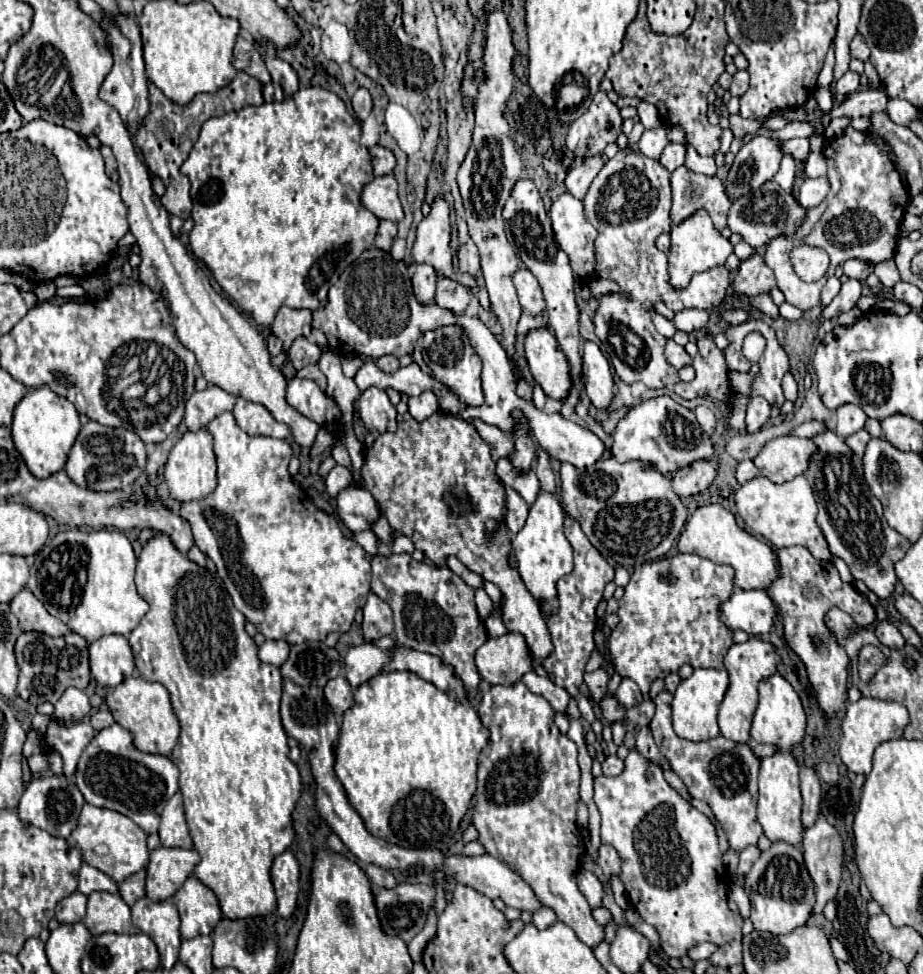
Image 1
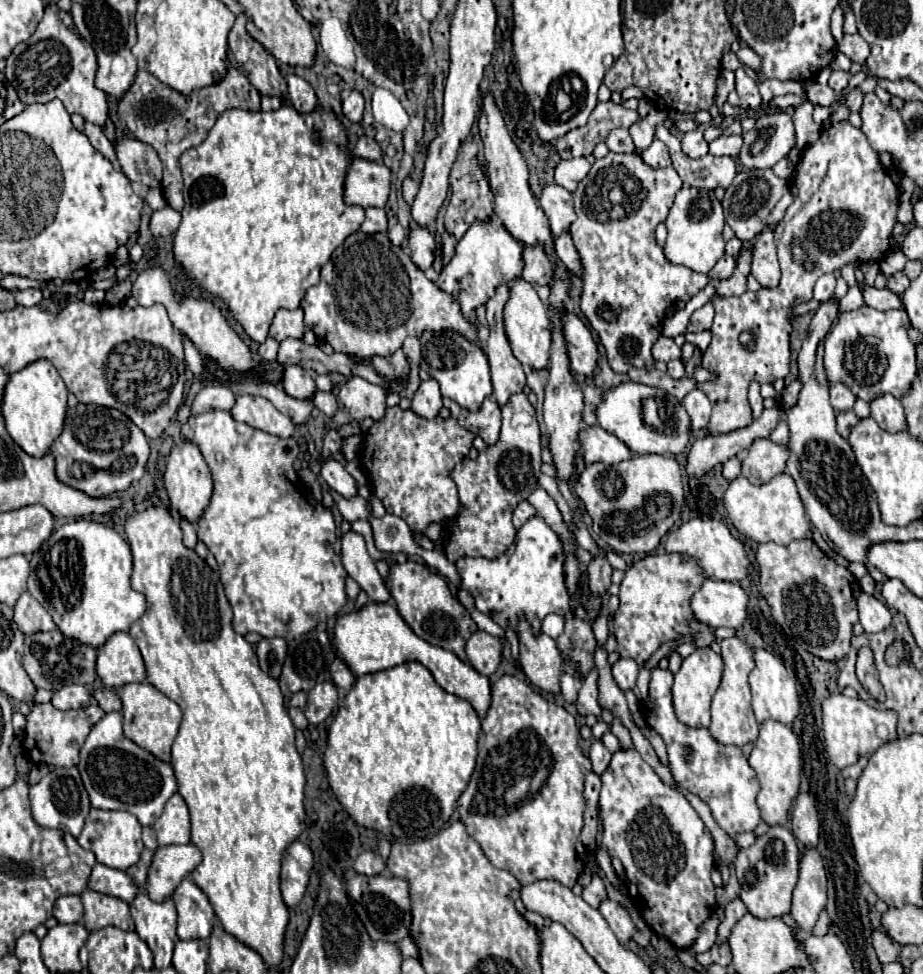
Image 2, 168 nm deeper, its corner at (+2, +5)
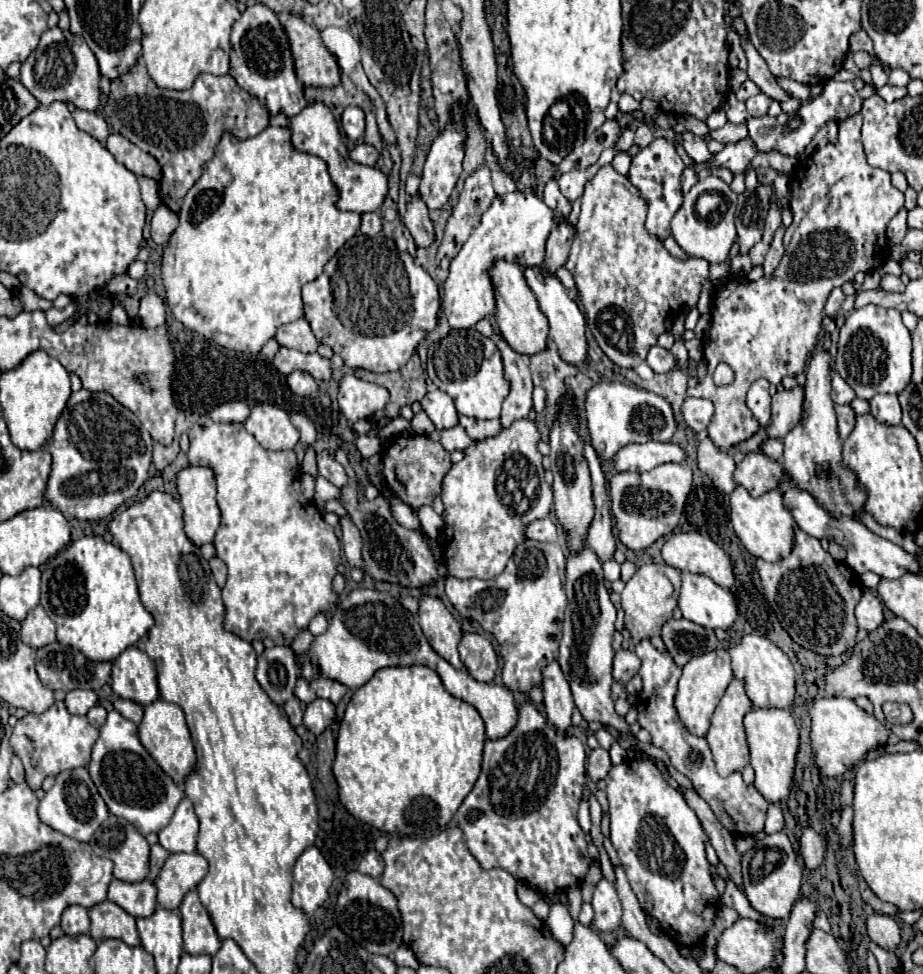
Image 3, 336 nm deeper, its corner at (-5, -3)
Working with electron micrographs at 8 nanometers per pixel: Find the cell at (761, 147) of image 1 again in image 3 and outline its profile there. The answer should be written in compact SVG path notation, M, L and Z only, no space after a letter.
M828 80L822 88L822 94L818 94L816 98L802 102L802 106L792 112L792 114L780 114L776 118L772 116L760 116L760 118L750 118L746 122L748 126L748 134L750 138L756 142L758 150L772 150L778 148L782 154L786 156L794 156L794 158L802 158L804 148L810 144L810 140L814 138L814 134L830 120L834 122L844 122L848 116L860 112L862 108L862 98L858 96L858 90L854 88L852 82L836 82L836 80Z

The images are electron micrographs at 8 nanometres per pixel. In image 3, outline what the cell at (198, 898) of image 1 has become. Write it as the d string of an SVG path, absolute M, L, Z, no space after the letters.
M190 890L184 896L180 904L180 918L182 918L182 930L184 930L184 952L192 956L198 956L198 954L214 956L220 948L220 938L196 890Z

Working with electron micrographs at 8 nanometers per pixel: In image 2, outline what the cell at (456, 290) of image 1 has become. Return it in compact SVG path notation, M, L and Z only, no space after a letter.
M475 222L459 242L453 260L441 270L437 286L457 298L467 316L477 306L485 304L497 284L511 282L521 274L521 250L521 244L505 228L493 226L493 222Z

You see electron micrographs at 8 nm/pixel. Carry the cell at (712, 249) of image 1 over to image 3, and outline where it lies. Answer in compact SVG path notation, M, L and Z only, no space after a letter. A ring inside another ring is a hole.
M706 176L696 182L688 194L684 194L684 202L676 216L672 218L672 234L680 248L692 258L704 258L710 264L720 264L728 260L730 246L736 240L734 228L734 210L738 196L730 190L730 186L718 176ZM706 204L706 206L704 206ZM710 204L710 208L708 208ZM708 208L708 210L706 210Z

